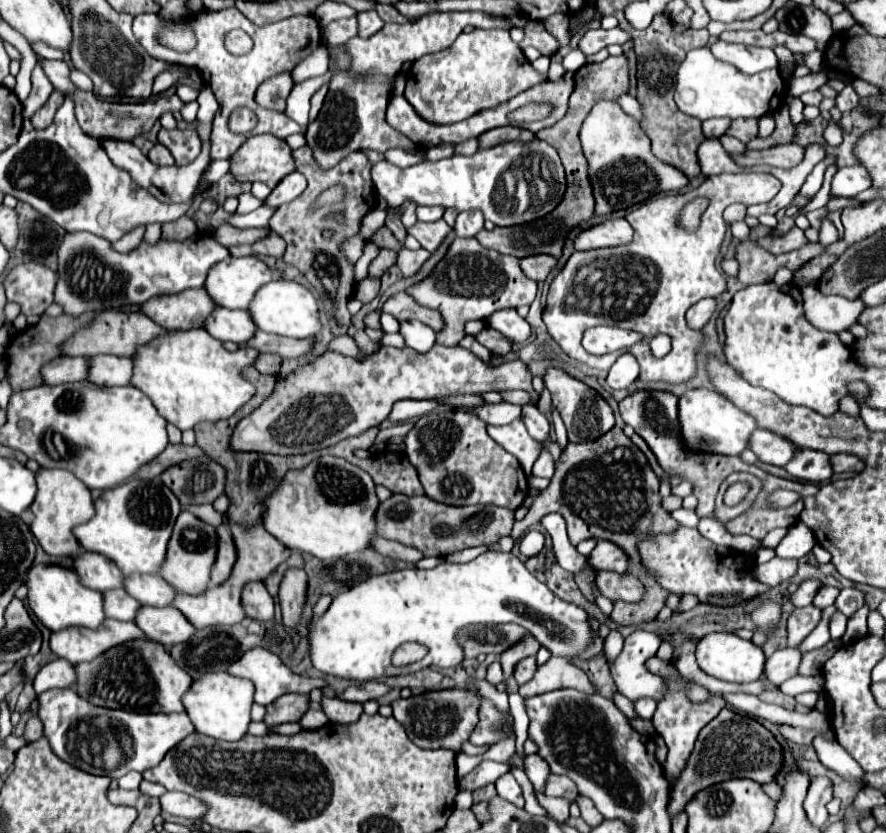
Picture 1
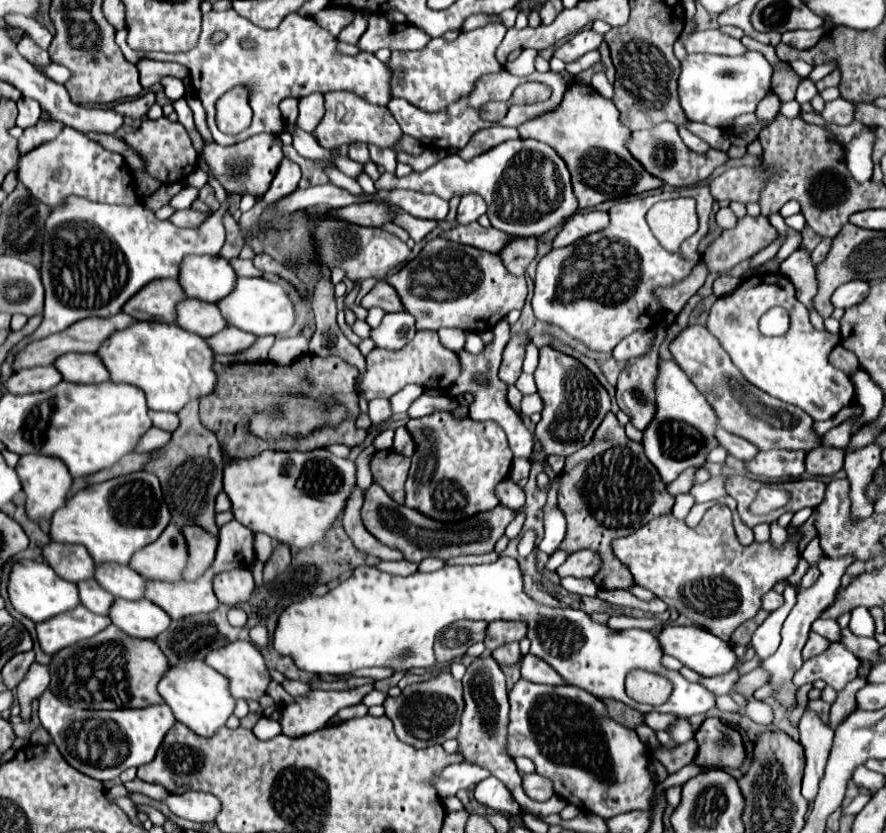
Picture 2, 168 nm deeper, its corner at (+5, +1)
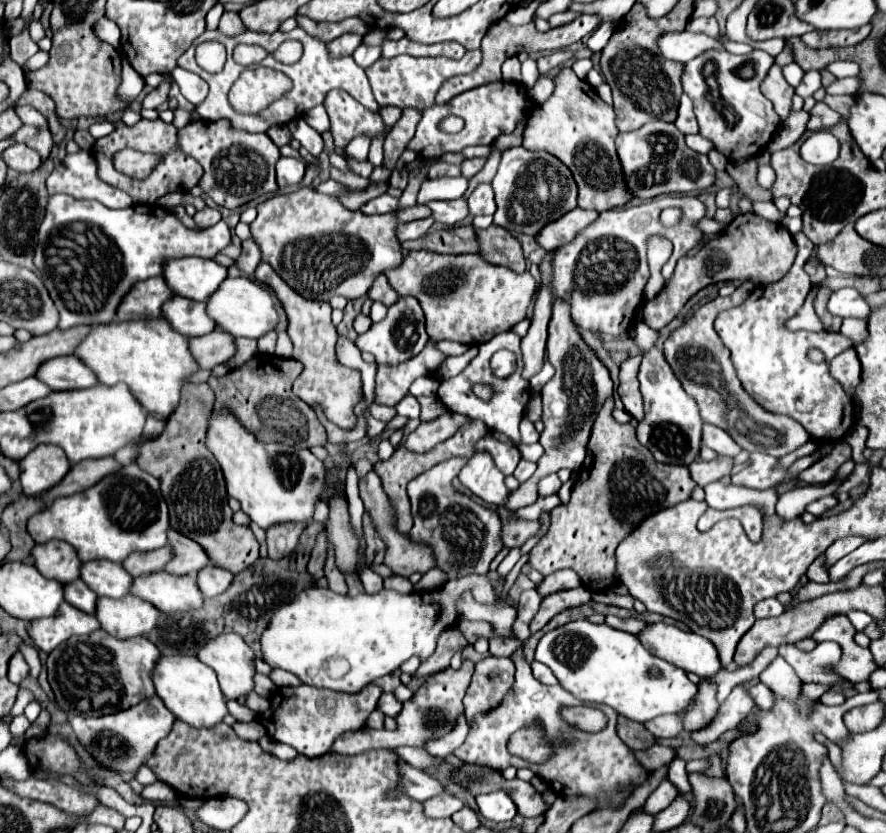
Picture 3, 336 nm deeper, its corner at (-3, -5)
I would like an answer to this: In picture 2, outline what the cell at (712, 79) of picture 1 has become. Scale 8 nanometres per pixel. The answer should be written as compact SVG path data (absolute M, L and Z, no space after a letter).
M745 52L741 56L689 54L681 64L679 98L685 116L721 130L729 130L731 122L747 112L755 112L765 92L771 90L771 64L761 52Z

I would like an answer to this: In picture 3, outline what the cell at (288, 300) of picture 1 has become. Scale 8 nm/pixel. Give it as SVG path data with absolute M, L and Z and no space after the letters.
M227 278L209 298L207 312L225 332L243 338L261 338L267 332L275 330L279 324L279 314L273 304L273 292L259 282L251 282L249 278Z

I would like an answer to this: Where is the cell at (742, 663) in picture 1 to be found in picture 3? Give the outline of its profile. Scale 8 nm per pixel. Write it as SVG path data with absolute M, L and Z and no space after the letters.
M657 622L657 624L649 624L641 634L639 634L643 646L657 654L659 658L675 664L677 668L685 670L685 672L693 672L697 674L699 678L711 678L715 676L719 670L721 670L721 660L719 660L719 652L717 648L713 646L713 642L709 642L707 638L703 636L697 636L695 632L685 632L685 630L679 630L677 626L669 626L669 624L663 624L663 622Z

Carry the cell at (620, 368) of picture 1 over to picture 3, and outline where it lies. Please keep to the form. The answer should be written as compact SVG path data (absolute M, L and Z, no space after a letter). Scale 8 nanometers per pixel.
M645 322L635 324L635 344L643 356L641 370L639 370L639 382L641 382L641 394L645 402L645 418L639 422L637 438L639 442L649 448L657 462L663 464L677 464L677 466L691 466L699 458L701 450L701 430L703 420L697 410L697 402L689 394L685 394L681 382L673 374L671 366L665 362L663 352L657 348L659 332L645 326Z

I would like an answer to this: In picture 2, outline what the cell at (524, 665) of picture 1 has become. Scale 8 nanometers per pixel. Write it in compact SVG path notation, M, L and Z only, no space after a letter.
M517 642L503 644L503 646L499 646L497 650L493 650L491 656L493 656L501 666L515 664L515 662L519 660L519 656L521 656L521 652L519 652L519 644L517 644Z

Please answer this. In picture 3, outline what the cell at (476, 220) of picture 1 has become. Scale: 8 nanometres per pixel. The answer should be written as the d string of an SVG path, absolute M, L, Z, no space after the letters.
M479 184L473 194L467 200L469 204L469 214L471 216L481 216L481 214L495 214L497 206L493 200L493 190L489 184Z

